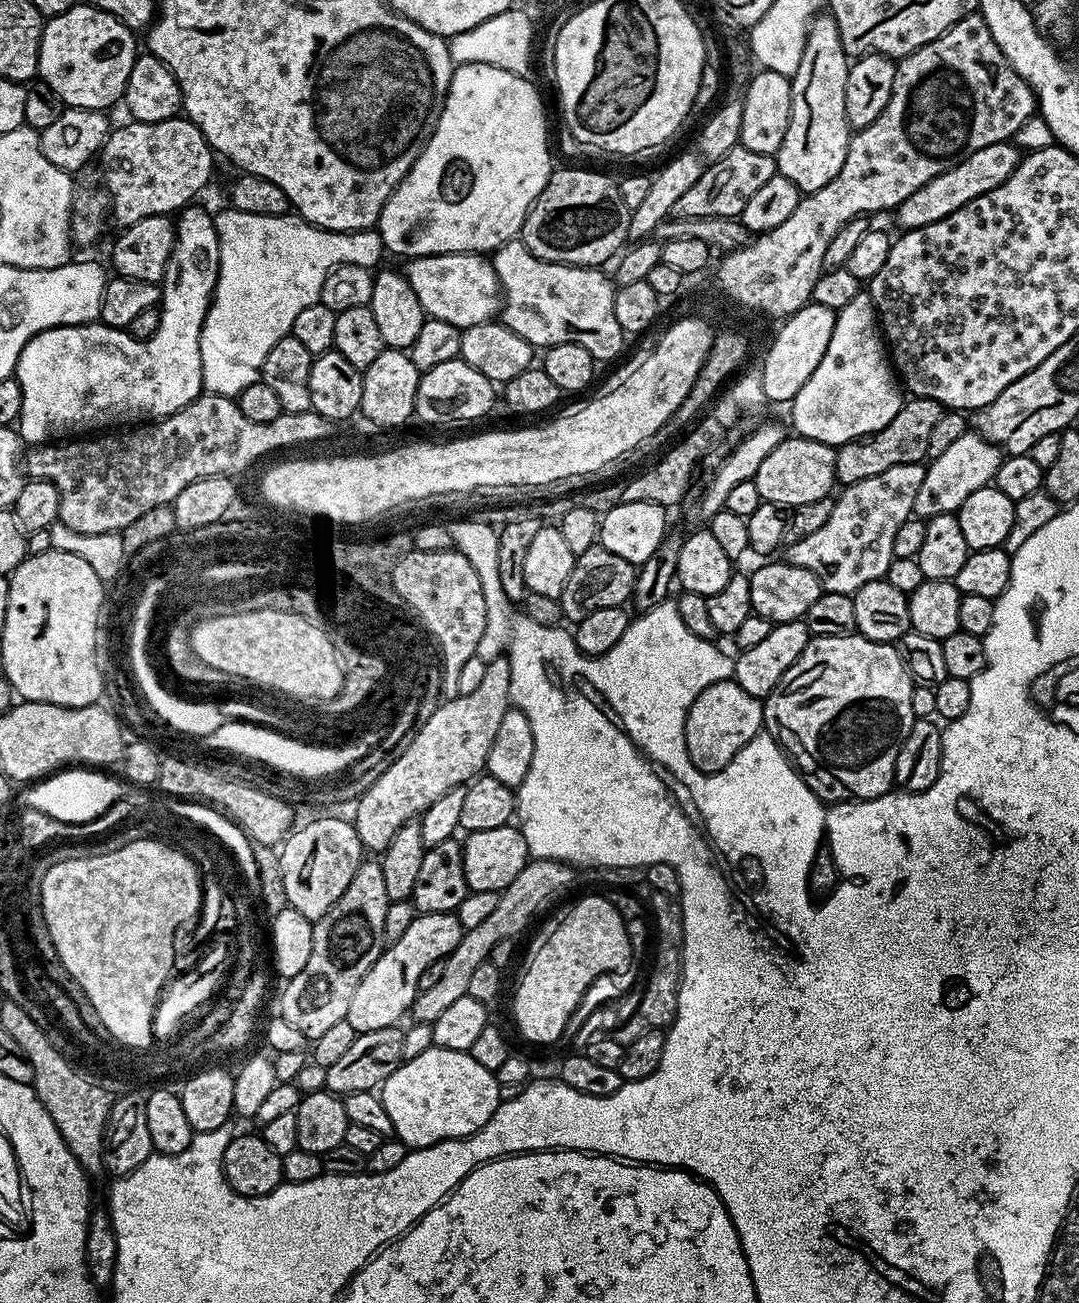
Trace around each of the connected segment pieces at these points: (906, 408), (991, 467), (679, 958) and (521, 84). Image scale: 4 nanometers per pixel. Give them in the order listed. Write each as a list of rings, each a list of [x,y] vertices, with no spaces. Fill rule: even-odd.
[[[912,396],[905,399],[904,404],[898,410],[898,414],[894,414],[894,418],[890,422],[886,422],[886,426],[882,426],[882,430],[870,434],[867,438],[851,440],[850,443],[841,444],[836,448],[837,481],[841,485],[847,486],[854,482],[862,482],[862,478],[874,478],[874,474],[882,474],[882,470],[890,470],[890,466],[906,466],[907,464],[921,463],[928,456],[930,433],[934,430],[934,425],[938,422],[938,418],[942,418],[942,414],[945,411],[943,404],[934,402],[930,398]]]
[[[964,432],[962,438],[956,439],[947,450],[942,450],[942,454],[931,457],[932,465],[929,463],[925,467],[922,486],[918,486],[918,495],[914,498],[913,513],[917,517],[927,518],[959,512],[962,502],[966,502],[974,490],[982,490],[995,481],[1001,459],[1001,449],[985,440],[979,432]]]
[[[653,891],[647,907],[652,907],[652,924],[656,927],[656,953],[652,956],[652,969],[648,972],[648,981],[644,984],[644,993],[632,1012],[632,1017],[614,1032],[614,1039],[622,1045],[634,1042],[640,1035],[659,1028],[667,1030],[674,1022],[678,1010],[680,992],[680,974],[684,962],[684,915],[680,901],[675,896]]]
[[[457,64],[453,67],[448,92],[444,95],[444,105],[432,136],[425,142],[420,157],[410,166],[406,178],[402,178],[394,194],[390,194],[390,198],[384,203],[384,209],[380,215],[378,231],[384,240],[385,249],[391,255],[393,252],[396,256],[411,258],[413,256],[437,256],[447,252],[491,254],[508,240],[515,240],[521,235],[526,214],[532,209],[532,203],[542,194],[546,182],[552,177],[554,171],[552,156],[548,153],[548,124],[544,121],[544,104],[540,101],[540,96],[530,81],[528,76],[519,76],[510,70],[502,70],[498,66],[489,64]]]

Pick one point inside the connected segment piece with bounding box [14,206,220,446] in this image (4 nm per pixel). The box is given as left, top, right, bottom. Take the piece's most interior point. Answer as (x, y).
(89, 376)

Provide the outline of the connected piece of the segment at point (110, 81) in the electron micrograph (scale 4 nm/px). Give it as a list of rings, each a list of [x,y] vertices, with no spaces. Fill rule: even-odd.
[[[78,2],[66,14],[51,17],[45,23],[40,53],[39,79],[45,80],[70,108],[108,110],[124,95],[130,66],[138,55],[133,29],[102,10],[94,10],[87,2]]]

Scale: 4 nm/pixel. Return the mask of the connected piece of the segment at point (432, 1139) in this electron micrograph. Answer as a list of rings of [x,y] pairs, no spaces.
[[[435,1046],[418,1054],[418,1058],[404,1060],[378,1089],[380,1102],[384,1105],[386,1114],[390,1114],[395,1139],[403,1142],[409,1150],[429,1148],[443,1140],[462,1140],[465,1136],[472,1136],[482,1126],[486,1126],[489,1118],[496,1113],[497,1106],[502,1103],[500,1093],[502,1087],[495,1080],[494,1072],[486,1070],[486,1066],[481,1066],[479,1062],[474,1062],[471,1052]]]

